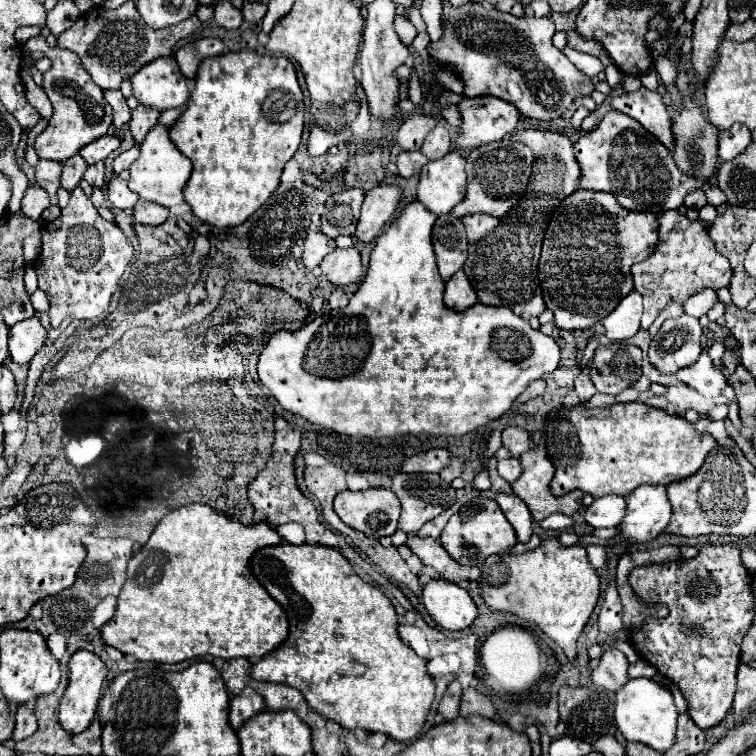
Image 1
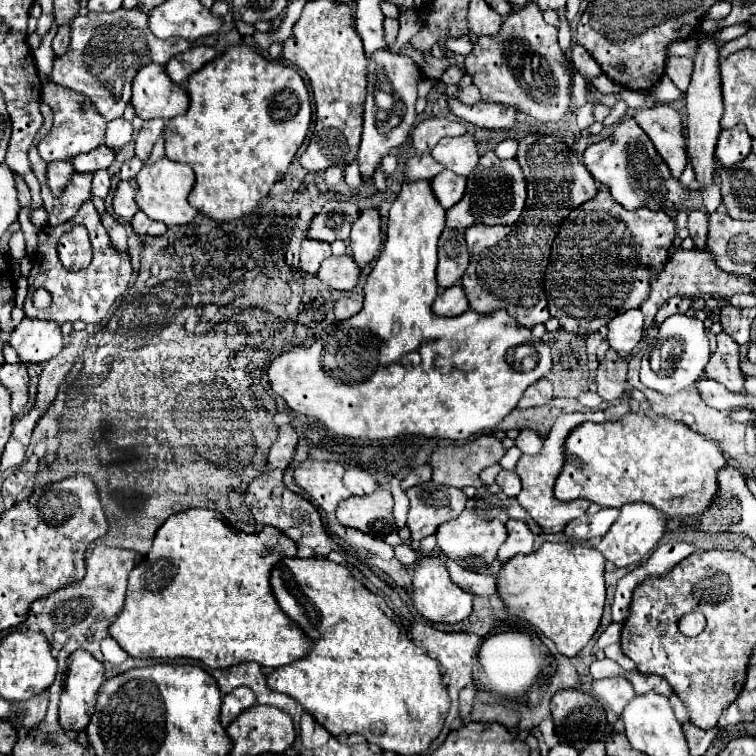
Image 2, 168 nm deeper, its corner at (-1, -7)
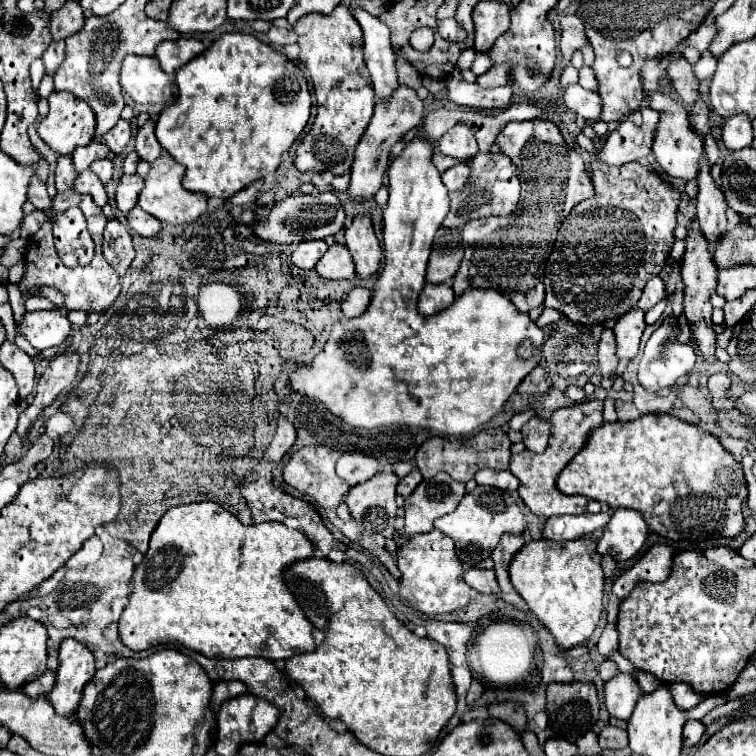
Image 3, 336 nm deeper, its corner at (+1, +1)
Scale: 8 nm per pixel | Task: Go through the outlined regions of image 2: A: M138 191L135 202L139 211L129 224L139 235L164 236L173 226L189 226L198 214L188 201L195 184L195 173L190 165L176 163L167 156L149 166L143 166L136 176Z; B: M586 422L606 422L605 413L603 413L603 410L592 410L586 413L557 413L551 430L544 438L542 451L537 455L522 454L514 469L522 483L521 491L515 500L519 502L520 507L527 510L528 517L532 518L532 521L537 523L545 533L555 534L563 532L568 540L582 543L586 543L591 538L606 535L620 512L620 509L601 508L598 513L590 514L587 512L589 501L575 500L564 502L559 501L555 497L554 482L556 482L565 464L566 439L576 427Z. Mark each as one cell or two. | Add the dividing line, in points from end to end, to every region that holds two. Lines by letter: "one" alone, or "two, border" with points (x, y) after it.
A: two, border (140, 209), (148, 217), (162, 222), (167, 228)
B: two, border (586, 512), (568, 521), (562, 528), (562, 531)

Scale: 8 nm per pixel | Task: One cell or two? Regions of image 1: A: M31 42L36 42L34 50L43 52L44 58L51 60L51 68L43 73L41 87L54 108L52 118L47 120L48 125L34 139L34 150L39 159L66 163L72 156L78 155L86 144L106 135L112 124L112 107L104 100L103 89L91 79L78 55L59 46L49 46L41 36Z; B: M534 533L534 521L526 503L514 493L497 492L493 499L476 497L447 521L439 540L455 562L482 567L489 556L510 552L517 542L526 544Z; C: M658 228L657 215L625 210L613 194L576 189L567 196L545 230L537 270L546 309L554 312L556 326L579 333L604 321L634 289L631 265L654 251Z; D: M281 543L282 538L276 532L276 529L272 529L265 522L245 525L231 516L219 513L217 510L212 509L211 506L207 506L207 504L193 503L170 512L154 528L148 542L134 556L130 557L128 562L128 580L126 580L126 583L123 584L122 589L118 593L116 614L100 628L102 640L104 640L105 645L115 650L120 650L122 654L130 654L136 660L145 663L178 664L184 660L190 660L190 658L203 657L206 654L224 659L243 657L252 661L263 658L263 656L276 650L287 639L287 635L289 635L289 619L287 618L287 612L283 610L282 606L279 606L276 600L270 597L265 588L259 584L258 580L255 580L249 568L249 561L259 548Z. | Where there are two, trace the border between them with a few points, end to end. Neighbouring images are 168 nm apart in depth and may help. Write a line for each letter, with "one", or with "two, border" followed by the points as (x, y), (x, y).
A: one
B: two, border (493, 498), (515, 531), (518, 541)
C: one
D: one

